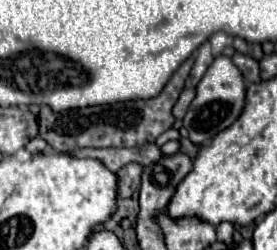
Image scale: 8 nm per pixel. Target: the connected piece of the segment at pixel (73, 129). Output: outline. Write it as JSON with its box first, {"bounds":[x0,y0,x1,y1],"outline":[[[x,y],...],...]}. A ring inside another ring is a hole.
{"bounds":[39,57,193,153],"outline":[[[189,57],[169,79],[165,89],[145,101],[125,101],[113,105],[95,105],[85,109],[71,109],[63,113],[53,113],[47,105],[41,105],[39,113],[39,135],[59,153],[73,151],[79,147],[141,147],[145,143],[153,143],[161,133],[171,129],[175,117],[171,115],[171,107],[175,105],[179,93],[183,91],[183,83],[191,71],[193,57]]]}

